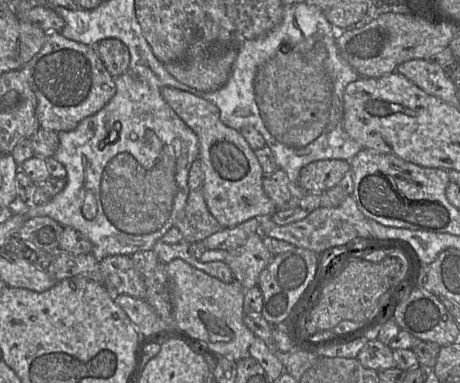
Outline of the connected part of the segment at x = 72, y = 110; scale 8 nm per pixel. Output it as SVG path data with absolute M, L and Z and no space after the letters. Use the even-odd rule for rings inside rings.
M46 32L41 50L20 69L36 98L36 117L45 130L74 130L88 116L100 111L116 93L115 78L99 57L96 46L65 38L60 32Z

